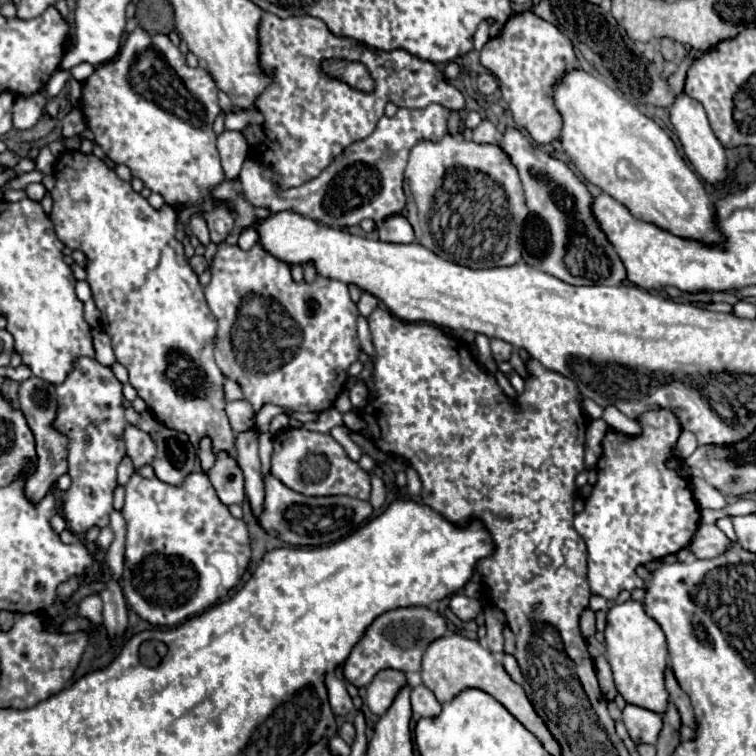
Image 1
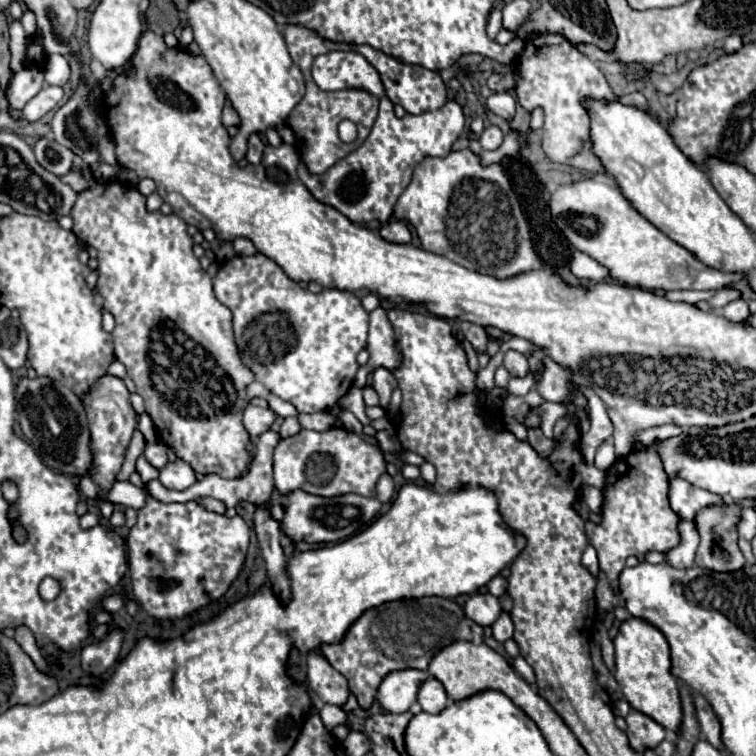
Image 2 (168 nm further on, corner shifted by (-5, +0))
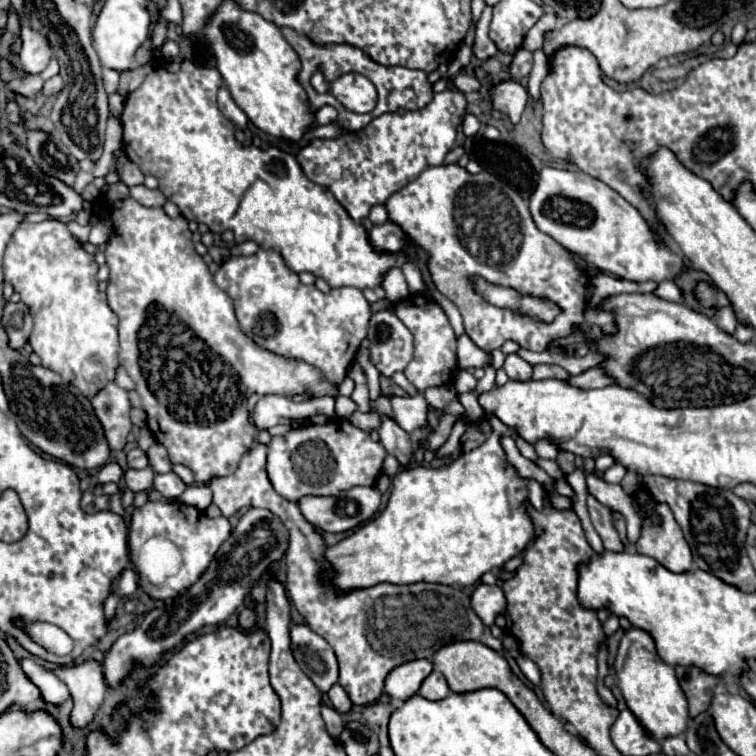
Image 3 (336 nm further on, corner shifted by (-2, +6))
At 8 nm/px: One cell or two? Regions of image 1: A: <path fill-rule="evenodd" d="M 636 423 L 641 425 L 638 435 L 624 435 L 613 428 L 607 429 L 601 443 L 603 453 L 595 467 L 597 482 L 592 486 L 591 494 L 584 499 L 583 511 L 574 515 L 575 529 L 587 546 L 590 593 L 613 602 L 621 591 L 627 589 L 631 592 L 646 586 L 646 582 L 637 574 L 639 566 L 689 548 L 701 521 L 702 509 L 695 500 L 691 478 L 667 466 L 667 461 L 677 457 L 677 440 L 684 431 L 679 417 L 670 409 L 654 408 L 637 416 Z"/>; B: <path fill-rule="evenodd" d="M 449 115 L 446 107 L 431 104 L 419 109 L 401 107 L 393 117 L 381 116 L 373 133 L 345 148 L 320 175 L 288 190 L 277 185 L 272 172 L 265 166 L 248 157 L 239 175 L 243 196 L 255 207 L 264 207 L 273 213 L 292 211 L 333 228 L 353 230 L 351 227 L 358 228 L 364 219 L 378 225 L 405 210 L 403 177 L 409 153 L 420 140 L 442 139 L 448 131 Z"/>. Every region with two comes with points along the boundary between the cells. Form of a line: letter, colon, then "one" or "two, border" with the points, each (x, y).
A: one
B: one

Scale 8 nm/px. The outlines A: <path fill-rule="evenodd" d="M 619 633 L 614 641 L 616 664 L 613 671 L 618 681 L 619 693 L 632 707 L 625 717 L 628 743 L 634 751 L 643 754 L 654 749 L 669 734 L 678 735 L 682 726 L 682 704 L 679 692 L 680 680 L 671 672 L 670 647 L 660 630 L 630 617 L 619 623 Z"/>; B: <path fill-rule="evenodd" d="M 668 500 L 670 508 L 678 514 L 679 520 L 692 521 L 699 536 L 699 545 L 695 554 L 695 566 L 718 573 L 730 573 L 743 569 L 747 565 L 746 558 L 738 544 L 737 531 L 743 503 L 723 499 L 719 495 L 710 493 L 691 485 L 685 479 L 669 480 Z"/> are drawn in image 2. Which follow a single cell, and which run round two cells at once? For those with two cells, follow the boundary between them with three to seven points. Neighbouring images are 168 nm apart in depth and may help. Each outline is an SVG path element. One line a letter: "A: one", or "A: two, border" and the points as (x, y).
A: two, border (632, 710), (639, 710), (647, 714), (668, 734)
B: two, border (724, 499), (720, 503), (709, 504), (703, 507), (693, 517), (693, 521)

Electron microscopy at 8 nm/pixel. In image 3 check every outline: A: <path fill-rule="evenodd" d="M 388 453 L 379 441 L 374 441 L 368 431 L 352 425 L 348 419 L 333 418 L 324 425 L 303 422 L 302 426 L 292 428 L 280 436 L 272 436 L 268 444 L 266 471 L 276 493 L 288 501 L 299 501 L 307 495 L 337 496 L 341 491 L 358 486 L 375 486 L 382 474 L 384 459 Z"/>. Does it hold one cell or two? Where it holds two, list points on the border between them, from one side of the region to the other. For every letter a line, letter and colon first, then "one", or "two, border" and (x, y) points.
A: one

